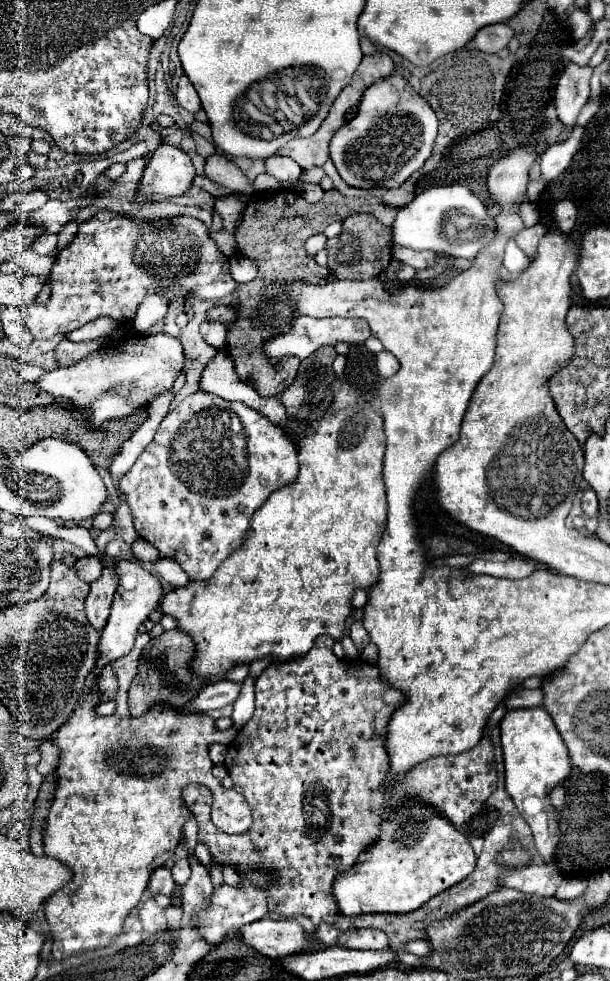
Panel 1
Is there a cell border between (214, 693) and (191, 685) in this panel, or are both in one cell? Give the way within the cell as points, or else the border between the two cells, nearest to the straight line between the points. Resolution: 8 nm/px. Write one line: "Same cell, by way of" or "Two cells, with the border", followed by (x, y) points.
Two cells, with the border (180, 709), (183, 706), (192, 703), (192, 701), (199, 695), (199, 692), (202, 692), (203, 688), (205, 688), (205, 686), (208, 686), (211, 682)

